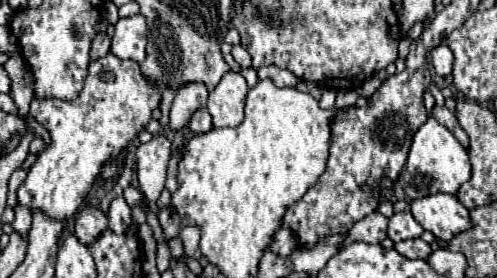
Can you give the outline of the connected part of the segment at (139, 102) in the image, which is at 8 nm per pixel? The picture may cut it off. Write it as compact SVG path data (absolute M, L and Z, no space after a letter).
M111 53L91 61L85 87L77 99L33 99L29 113L51 133L51 143L31 165L25 183L17 191L17 203L31 211L39 209L55 221L73 217L97 181L101 167L147 127L151 111L159 103L161 91L141 77L139 65L131 60L117 61Z

